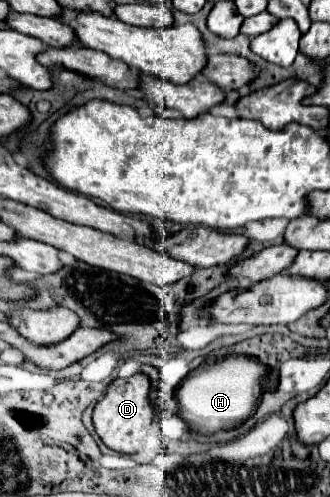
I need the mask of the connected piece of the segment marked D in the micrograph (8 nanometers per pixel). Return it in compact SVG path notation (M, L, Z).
M137 373L127 379L113 379L107 393L97 401L93 411L93 425L103 443L119 453L139 451L139 441L149 433L155 419L155 403L151 399L151 379L145 373Z

